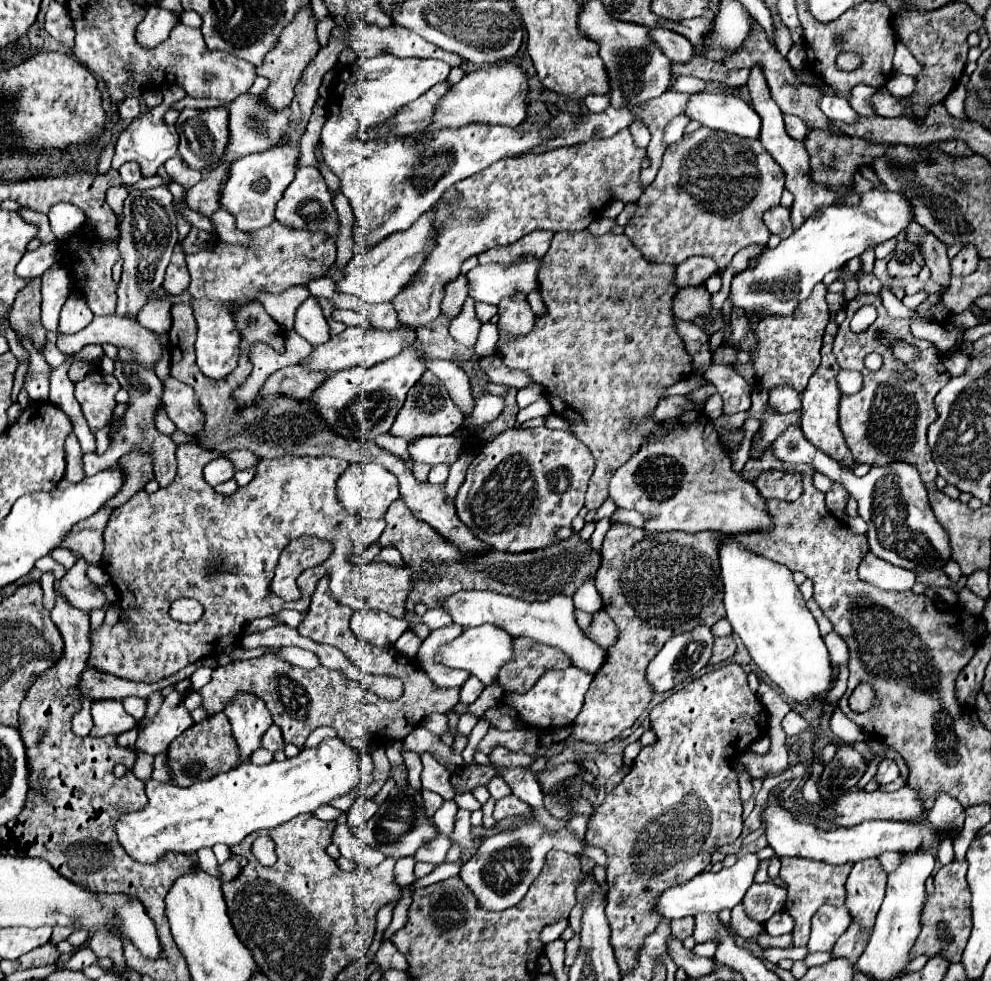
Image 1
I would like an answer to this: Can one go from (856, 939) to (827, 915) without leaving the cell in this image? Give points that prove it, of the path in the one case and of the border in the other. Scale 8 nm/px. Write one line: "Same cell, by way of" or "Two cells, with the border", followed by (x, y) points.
Two cells, with the border (831, 953), (838, 938), (842, 936), (848, 929), (851, 921), (853, 921)

